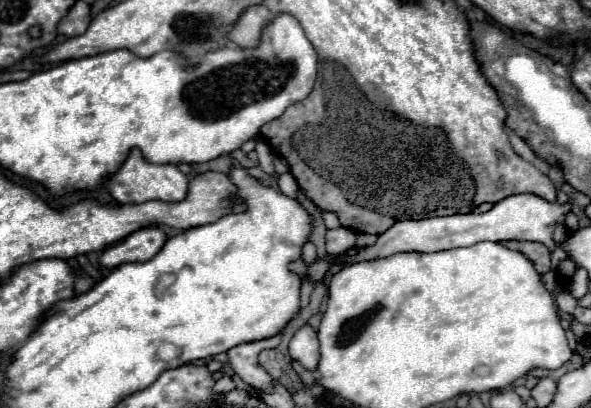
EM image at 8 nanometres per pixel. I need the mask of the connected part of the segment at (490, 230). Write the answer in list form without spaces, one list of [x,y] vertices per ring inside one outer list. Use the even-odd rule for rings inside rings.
[[[510,195],[496,203],[486,213],[468,213],[468,215],[450,215],[450,217],[430,217],[430,219],[418,219],[418,221],[398,221],[394,223],[386,233],[382,233],[376,241],[376,245],[366,249],[354,249],[352,257],[348,257],[348,263],[364,261],[364,259],[376,259],[376,257],[388,257],[402,251],[420,251],[420,253],[432,253],[442,249],[454,249],[454,247],[470,247],[480,241],[538,241],[546,245],[550,251],[554,251],[556,243],[552,239],[552,231],[556,225],[564,225],[566,215],[572,211],[572,201],[552,203],[538,195]]]

